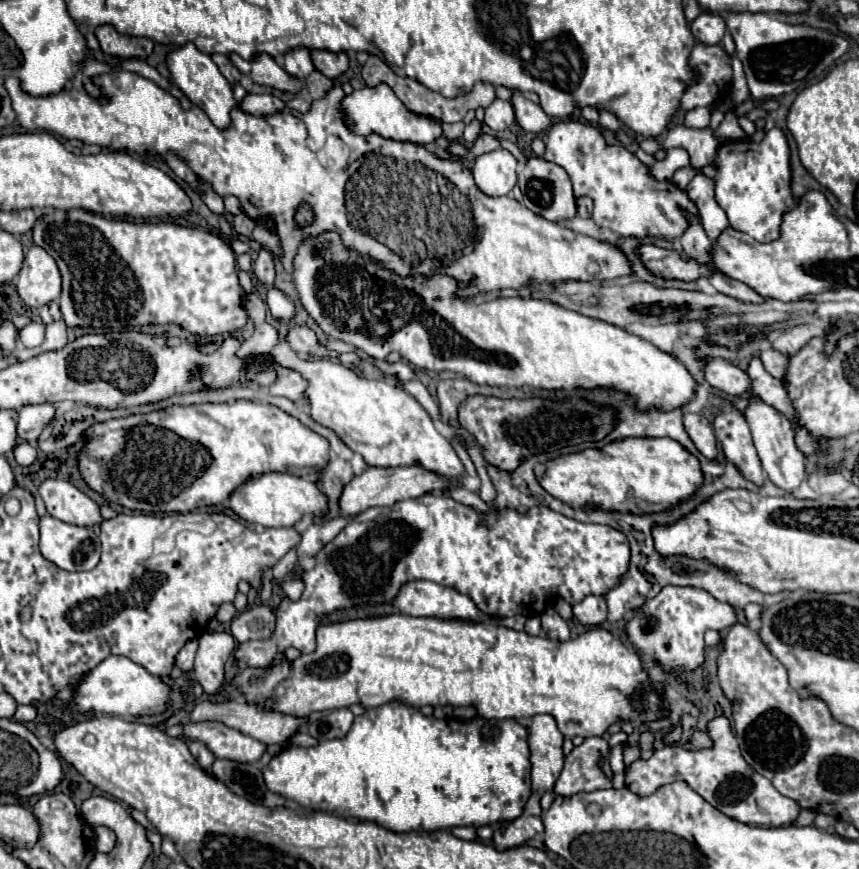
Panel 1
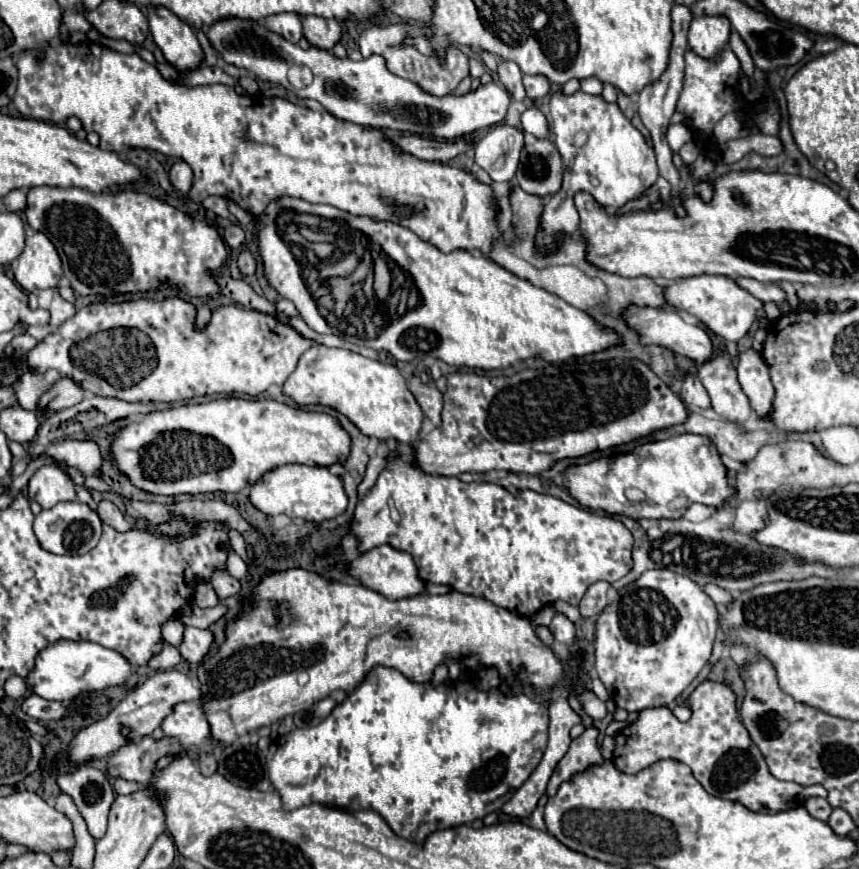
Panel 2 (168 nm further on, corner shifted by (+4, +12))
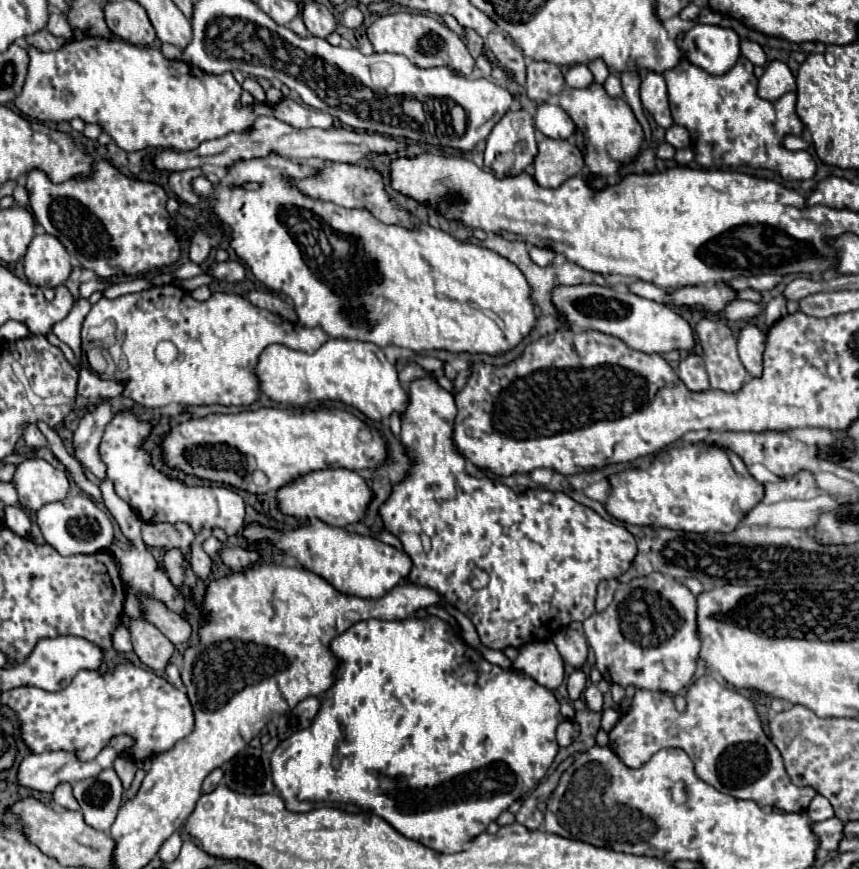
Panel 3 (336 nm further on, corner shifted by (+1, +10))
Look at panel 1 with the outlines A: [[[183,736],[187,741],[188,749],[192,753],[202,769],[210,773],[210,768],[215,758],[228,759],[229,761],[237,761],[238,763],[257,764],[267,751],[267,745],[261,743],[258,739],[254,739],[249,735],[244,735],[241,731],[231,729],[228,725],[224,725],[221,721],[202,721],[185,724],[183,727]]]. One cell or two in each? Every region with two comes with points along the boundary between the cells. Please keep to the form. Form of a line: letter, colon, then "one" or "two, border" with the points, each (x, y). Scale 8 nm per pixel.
A: two, border (187, 741), (198, 739), (215, 757)

